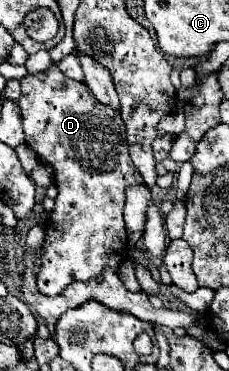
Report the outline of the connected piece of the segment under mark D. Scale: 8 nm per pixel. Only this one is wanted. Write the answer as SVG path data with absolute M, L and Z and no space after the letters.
M57 67L39 75L25 75L21 79L21 115L25 129L25 143L37 153L37 157L53 169L53 179L59 189L57 207L49 219L49 231L45 231L45 255L37 273L37 287L43 295L59 295L73 281L89 281L101 277L105 267L119 269L129 251L129 241L123 225L125 189L129 185L143 183L137 173L127 147L125 123L117 109L99 103L85 83L65 77Z

